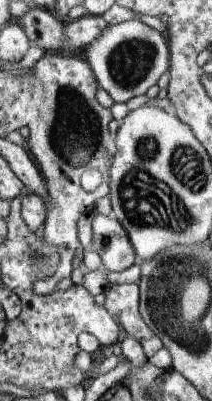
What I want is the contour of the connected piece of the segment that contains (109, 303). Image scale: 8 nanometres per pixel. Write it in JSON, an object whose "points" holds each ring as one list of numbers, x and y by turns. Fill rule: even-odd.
{"points":[[111,284,106,288,105,294,107,298,104,306,119,318,125,334,136,340,148,339,153,335,140,315,139,284]]}

